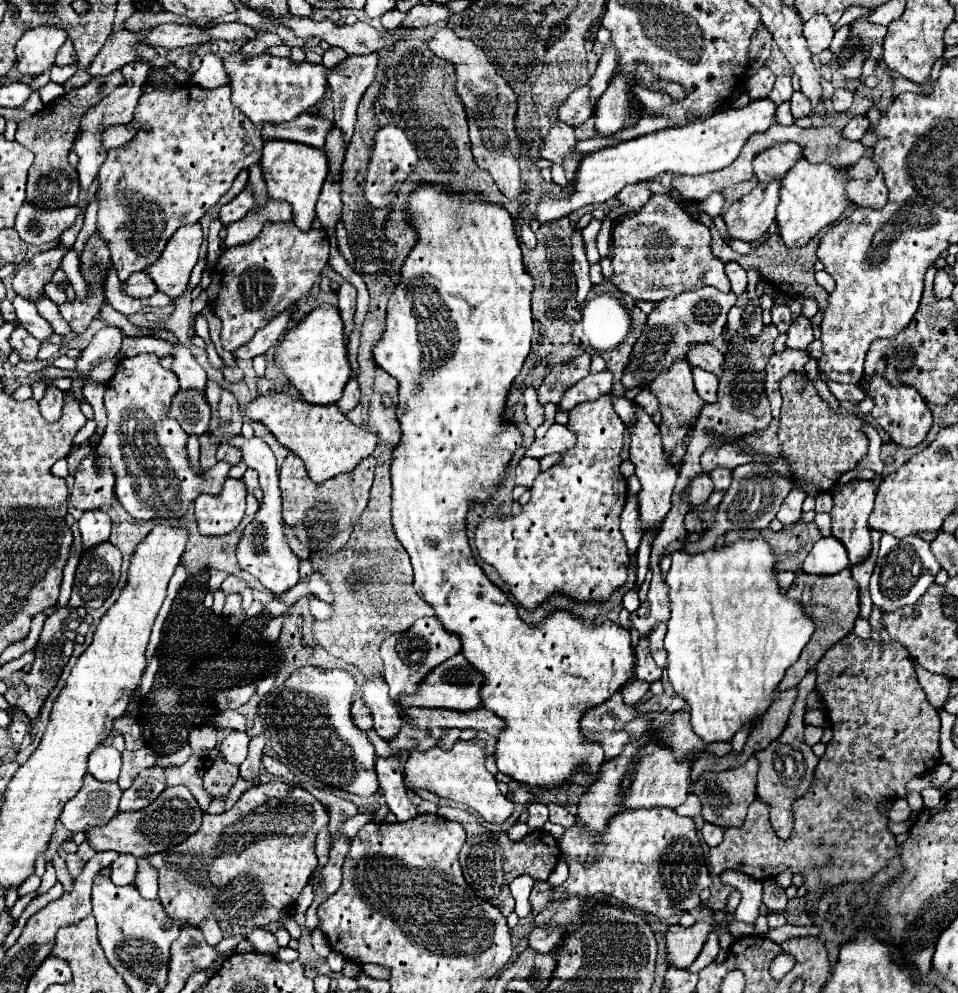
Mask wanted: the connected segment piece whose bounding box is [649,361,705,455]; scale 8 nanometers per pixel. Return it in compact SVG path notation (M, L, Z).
M675 361L667 373L661 373L653 381L653 385L649 385L649 389L659 399L659 405L661 405L663 421L661 421L659 429L661 429L661 437L663 437L663 449L667 455L673 455L675 447L679 443L687 441L689 429L695 425L701 409L705 407L705 401L701 401L701 397L697 397L697 391L693 389L691 365L687 361Z

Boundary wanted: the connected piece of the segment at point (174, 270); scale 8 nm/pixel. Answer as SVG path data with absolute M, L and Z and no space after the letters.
M199 223L177 229L177 233L167 241L159 261L145 271L151 275L159 291L167 293L169 297L179 297L187 289L191 269L199 259L201 241L203 233Z

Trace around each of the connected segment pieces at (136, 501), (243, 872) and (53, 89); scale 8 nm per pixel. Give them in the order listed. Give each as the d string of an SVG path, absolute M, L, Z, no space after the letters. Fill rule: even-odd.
M153 353L121 359L113 379L107 383L103 397L107 409L107 427L97 453L109 455L117 477L117 499L137 521L183 519L201 493L221 493L231 467L215 465L201 475L191 467L187 455L187 433L169 417L171 397L177 391L179 381L175 373L161 367L159 357ZM171 447L177 449L173 457Z
M269 781L265 785L251 787L229 811L219 815L205 813L199 831L185 843L149 857L151 865L159 869L159 901L167 915L177 923L199 925L209 915L215 915L219 921L245 927L277 923L281 913L293 907L295 899L307 885L311 871L317 867L313 843L319 829L327 823L329 815L325 807L301 787L283 781Z
M47 83L45 87L39 89L39 93L41 93L41 101L43 101L45 105L49 105L49 103L55 101L57 97L61 97L65 91L63 91L63 87L57 85L57 83Z

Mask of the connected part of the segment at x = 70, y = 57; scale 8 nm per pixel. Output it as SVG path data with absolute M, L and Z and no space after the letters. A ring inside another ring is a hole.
M65 41L57 53L57 59L55 59L55 65L63 67L63 65L71 65L75 63L75 49L71 45L71 41Z

